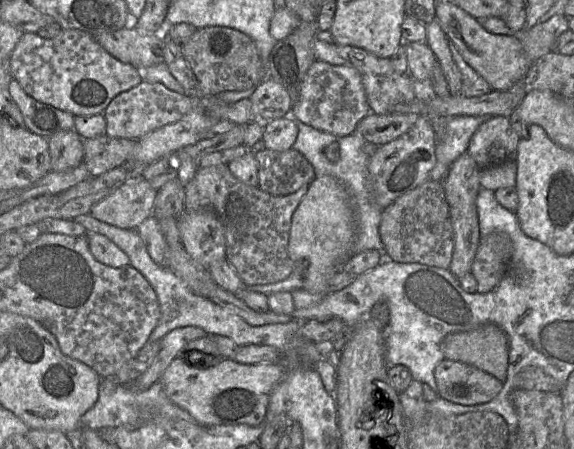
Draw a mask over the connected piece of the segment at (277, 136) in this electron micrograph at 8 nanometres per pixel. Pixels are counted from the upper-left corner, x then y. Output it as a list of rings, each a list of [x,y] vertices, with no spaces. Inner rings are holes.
[[[288,115],[264,123],[263,148],[278,152],[292,148],[298,135],[298,126],[293,117]]]

